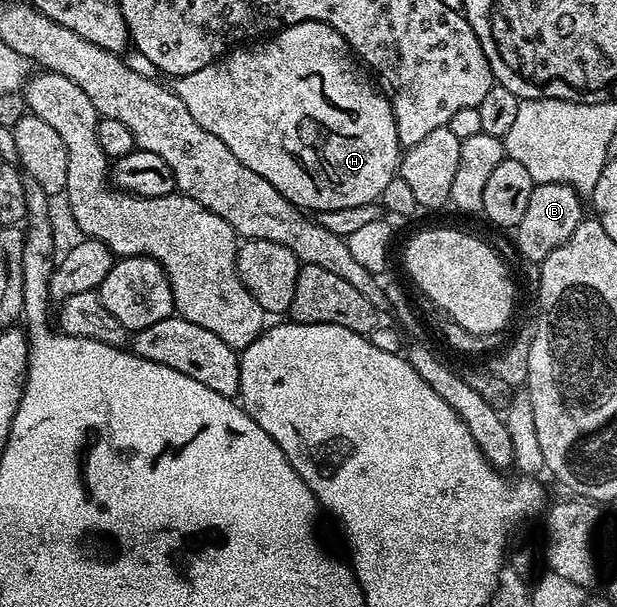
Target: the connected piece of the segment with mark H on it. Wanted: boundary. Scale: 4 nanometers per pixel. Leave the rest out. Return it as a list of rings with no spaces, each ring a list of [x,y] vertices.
[[[305,20],[257,42],[235,47],[204,66],[204,70],[196,70],[196,74],[177,77],[172,90],[188,106],[188,114],[208,134],[216,134],[248,170],[256,170],[264,182],[272,182],[299,210],[317,214],[381,201],[384,186],[399,175],[396,118],[389,95],[377,92],[373,83],[335,28],[324,22]]]

